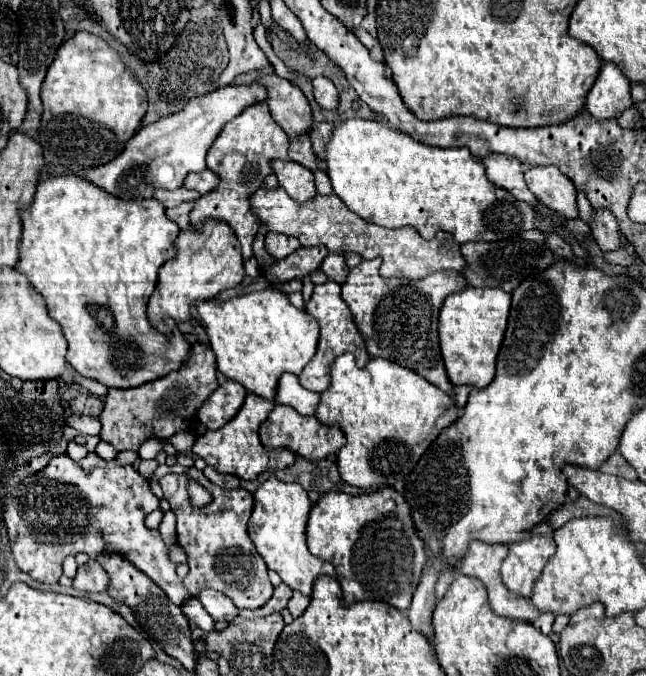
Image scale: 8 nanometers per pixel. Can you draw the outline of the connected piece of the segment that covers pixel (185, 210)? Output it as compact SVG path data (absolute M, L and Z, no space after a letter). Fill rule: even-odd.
M194 202L178 204L176 208L166 210L166 216L168 216L170 220L174 220L174 222L180 226L180 230L186 230L186 228L190 226L190 212L192 212L192 208L194 208Z

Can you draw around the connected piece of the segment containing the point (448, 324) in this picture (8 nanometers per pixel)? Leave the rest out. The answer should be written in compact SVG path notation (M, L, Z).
M464 288L446 298L440 310L440 350L448 380L454 386L466 384L486 388L494 380L496 356L504 338L510 312L510 294L498 288Z

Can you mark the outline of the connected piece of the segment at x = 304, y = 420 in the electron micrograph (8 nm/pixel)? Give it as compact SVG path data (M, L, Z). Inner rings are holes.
M276 404L266 422L260 426L260 440L266 448L286 448L306 460L324 460L328 456L336 456L346 444L346 438L338 426L324 426L314 416L302 416L284 404Z

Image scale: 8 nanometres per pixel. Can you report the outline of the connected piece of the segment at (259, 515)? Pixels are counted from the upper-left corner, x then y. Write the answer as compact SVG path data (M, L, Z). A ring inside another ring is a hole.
M270 476L254 494L254 512L248 522L248 534L256 544L258 554L264 558L268 570L280 574L282 582L292 590L302 592L304 596L312 594L314 580L322 574L336 578L334 566L330 562L318 560L310 554L306 546L306 522L312 508L312 502L306 490L300 484L284 484L278 478Z

